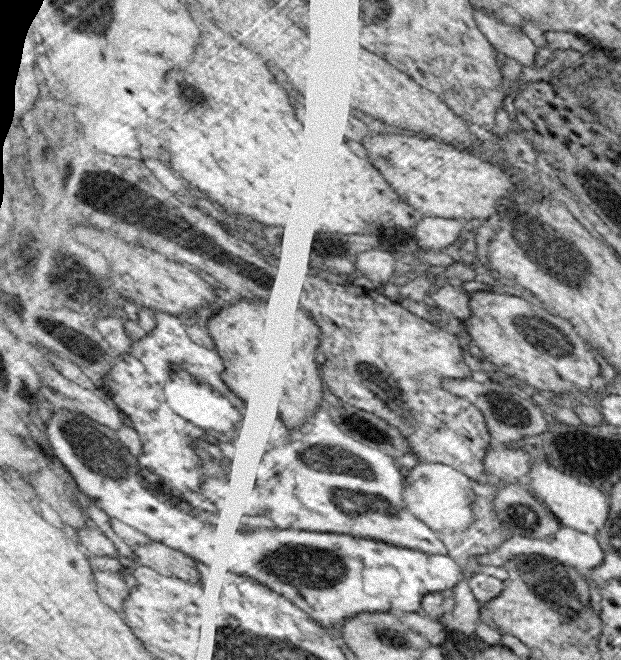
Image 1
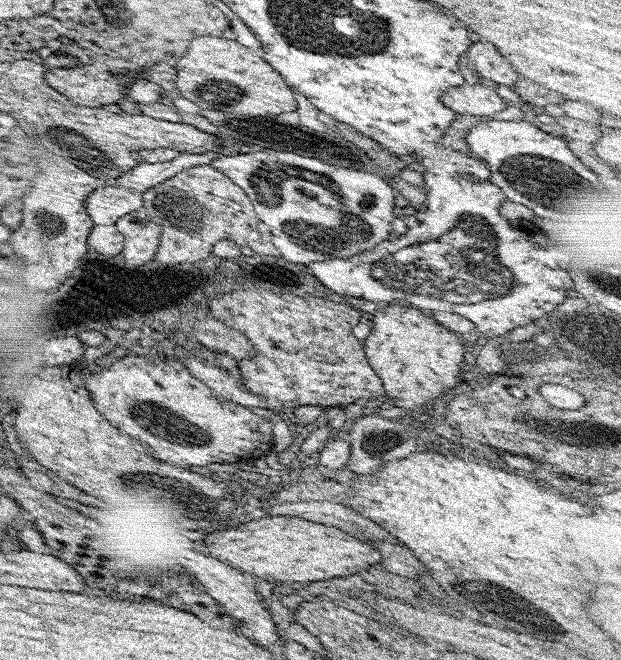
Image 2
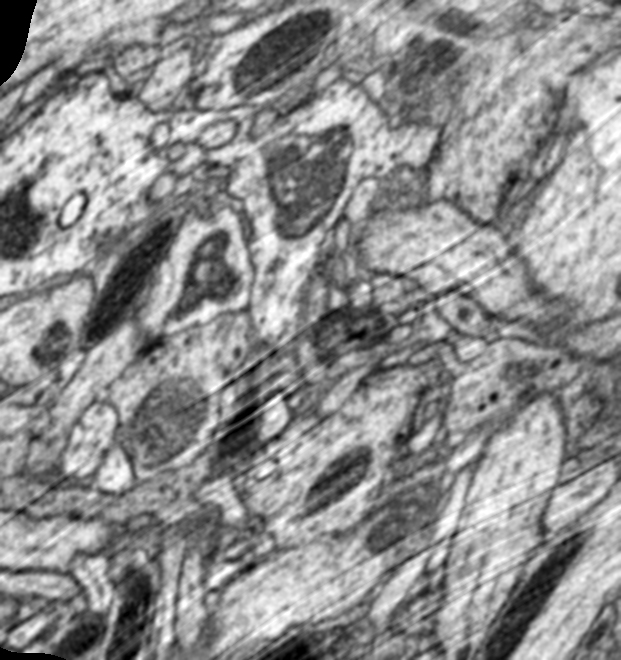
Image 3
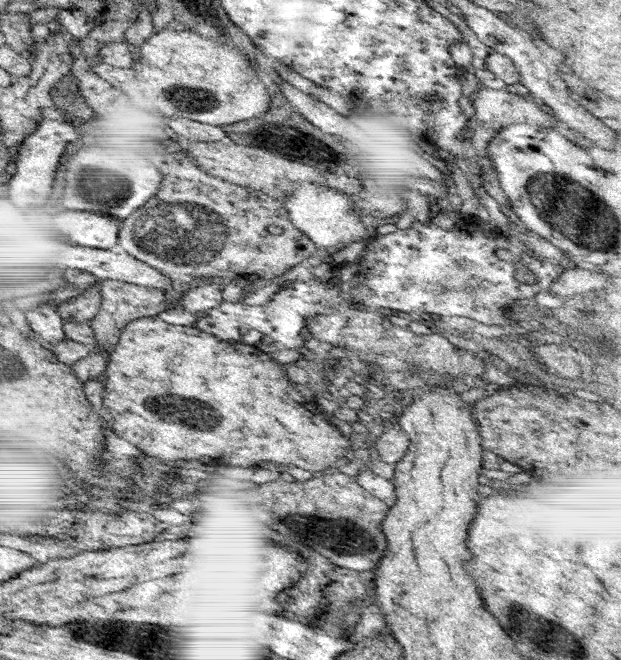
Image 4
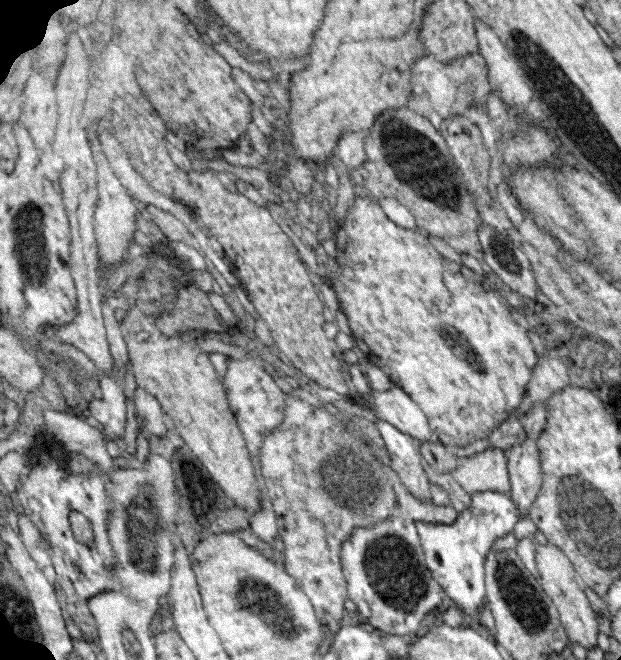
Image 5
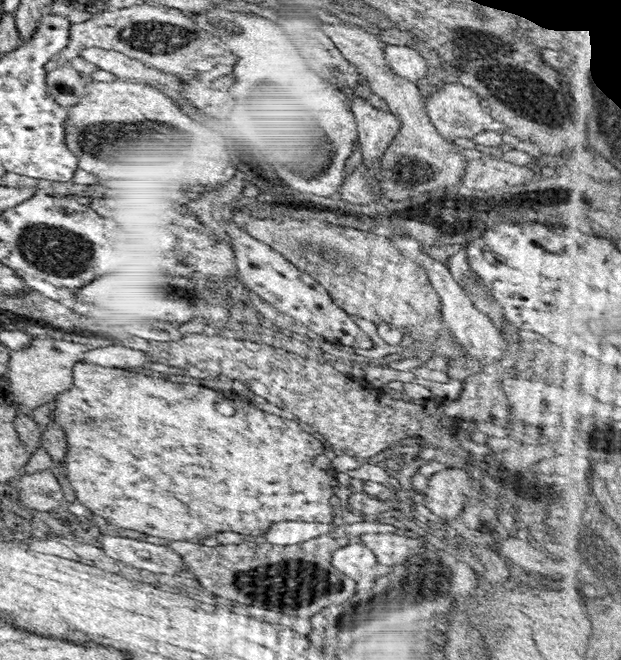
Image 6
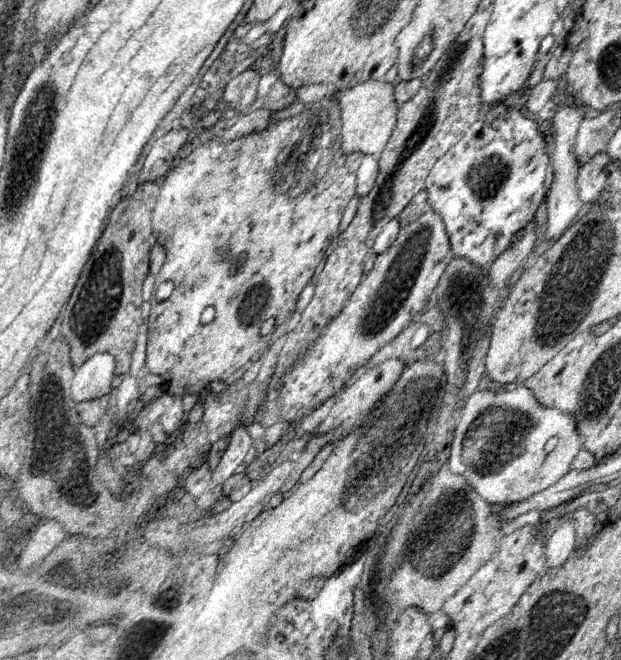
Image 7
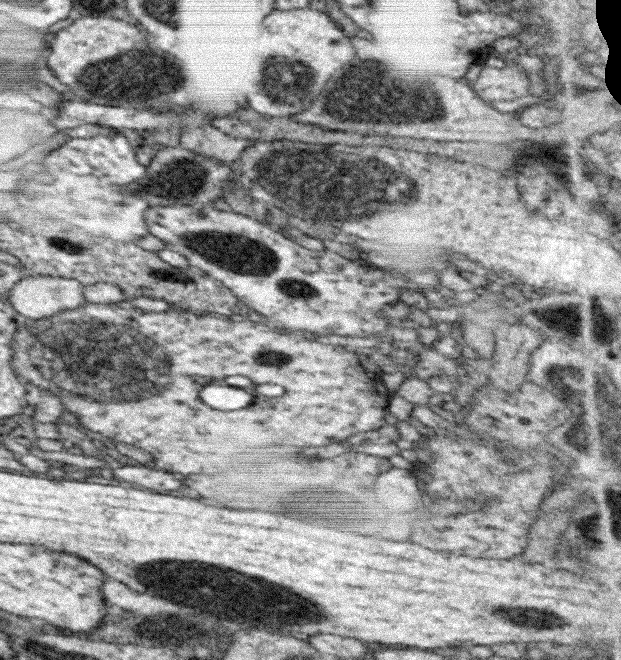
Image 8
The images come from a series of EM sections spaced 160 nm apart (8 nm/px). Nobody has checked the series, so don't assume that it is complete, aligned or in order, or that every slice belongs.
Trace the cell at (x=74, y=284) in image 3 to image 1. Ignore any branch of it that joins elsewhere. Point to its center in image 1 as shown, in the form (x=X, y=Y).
(x=389, y=651)

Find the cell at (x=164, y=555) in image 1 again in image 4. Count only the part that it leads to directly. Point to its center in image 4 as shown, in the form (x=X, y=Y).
(x=498, y=107)

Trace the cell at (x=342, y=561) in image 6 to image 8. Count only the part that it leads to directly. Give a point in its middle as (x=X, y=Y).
(x=398, y=491)

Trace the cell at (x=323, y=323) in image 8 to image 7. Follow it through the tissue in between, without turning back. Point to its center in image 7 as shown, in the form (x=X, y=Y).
(x=402, y=279)

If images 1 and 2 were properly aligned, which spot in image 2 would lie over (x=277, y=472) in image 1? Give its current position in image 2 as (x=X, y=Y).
(x=378, y=214)

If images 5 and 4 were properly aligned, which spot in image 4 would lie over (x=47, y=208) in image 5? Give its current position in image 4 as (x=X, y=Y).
(x=596, y=264)

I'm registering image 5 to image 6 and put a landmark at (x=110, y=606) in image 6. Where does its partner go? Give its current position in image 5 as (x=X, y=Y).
(x=566, y=238)

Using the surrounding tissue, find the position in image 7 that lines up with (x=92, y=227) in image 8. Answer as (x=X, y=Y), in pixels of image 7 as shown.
(x=435, y=179)

